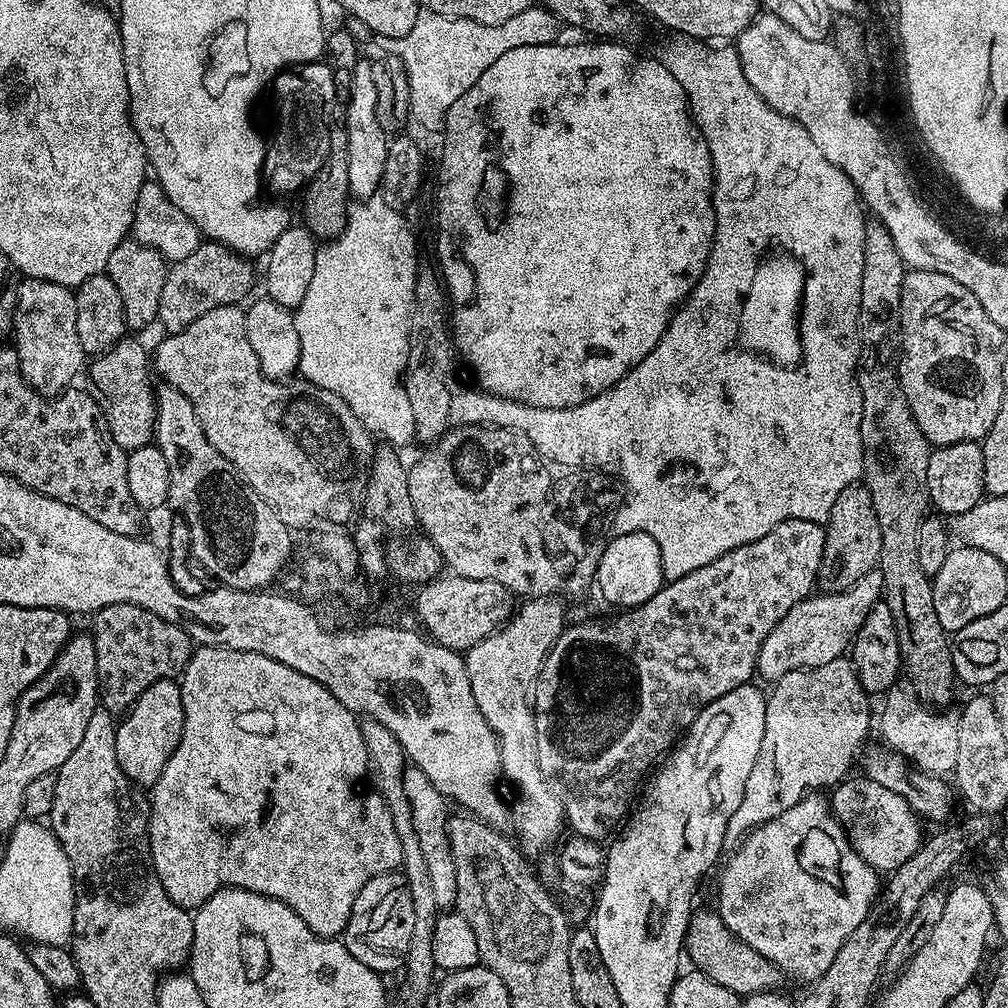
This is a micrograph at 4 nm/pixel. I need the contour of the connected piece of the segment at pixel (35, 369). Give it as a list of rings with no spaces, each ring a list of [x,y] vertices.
[[[21,279],[16,290],[12,332],[14,340],[16,336],[14,347],[22,374],[38,395],[58,396],[75,381],[72,379],[79,372],[81,375],[86,353],[82,350],[82,342],[78,342],[78,314],[73,289],[45,280]]]

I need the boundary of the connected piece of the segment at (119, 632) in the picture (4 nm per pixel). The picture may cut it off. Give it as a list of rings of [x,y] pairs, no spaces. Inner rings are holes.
[[[116,603],[96,612],[93,617],[95,654],[98,657],[99,703],[112,712],[127,713],[132,704],[154,682],[176,680],[188,665],[194,641],[176,624],[158,618],[145,608]]]

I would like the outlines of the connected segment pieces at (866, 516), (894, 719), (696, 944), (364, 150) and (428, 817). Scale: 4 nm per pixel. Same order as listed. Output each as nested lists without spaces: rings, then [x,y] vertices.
[[[863,483],[851,484],[834,502],[826,521],[824,533],[824,549],[822,562],[816,575],[816,583],[820,592],[841,592],[862,574],[877,571],[882,550],[882,530],[878,530],[878,518],[874,514],[874,502],[870,502],[870,494]]]
[[[893,690],[887,693],[884,709],[878,712],[878,728],[885,745],[903,756],[909,764],[931,776],[941,778],[955,773],[958,762],[958,726],[959,715],[952,710],[937,710],[929,706],[911,690]]]
[[[693,911],[692,920],[688,923],[688,933],[684,939],[684,950],[687,959],[692,959],[691,967],[695,971],[718,982],[718,986],[726,986],[726,990],[730,990],[738,997],[753,996],[759,992],[774,992],[781,987],[780,967],[770,962],[770,958],[758,954],[758,950],[746,946],[746,942],[735,936],[715,911]]]
[[[360,58],[352,76],[352,89],[346,118],[347,168],[350,173],[349,193],[357,201],[371,200],[381,191],[382,174],[386,170],[386,154],[390,143],[389,133],[378,122],[378,90],[374,86],[372,60]]]
[[[414,766],[405,767],[402,790],[406,792],[406,802],[410,804],[410,818],[414,820],[414,834],[418,836],[418,847],[422,858],[426,858],[426,874],[430,874],[430,886],[434,890],[437,909],[448,910],[456,903],[458,894],[458,870],[454,870],[454,854],[450,850],[448,821],[450,819],[449,801],[444,799],[438,786]]]

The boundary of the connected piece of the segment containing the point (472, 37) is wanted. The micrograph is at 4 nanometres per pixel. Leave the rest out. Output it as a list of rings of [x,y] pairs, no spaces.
[[[543,6],[527,8],[522,14],[514,14],[514,18],[506,18],[506,22],[501,24],[479,24],[473,20],[454,20],[451,16],[421,10],[414,22],[414,30],[410,30],[410,34],[406,34],[400,40],[391,41],[390,48],[395,55],[399,56],[407,71],[411,68],[484,68],[490,70],[490,66],[494,66],[494,62],[498,62],[502,54],[507,54],[509,50],[518,50],[518,46],[557,43],[559,36],[556,35],[560,31],[562,31],[560,21],[554,13]]]

